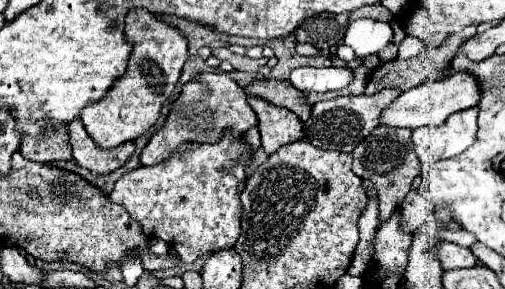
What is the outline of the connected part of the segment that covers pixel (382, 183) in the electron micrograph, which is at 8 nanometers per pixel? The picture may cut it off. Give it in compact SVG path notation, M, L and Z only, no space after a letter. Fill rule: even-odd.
M377 126L371 136L367 136L361 144L353 150L353 172L369 180L377 192L379 192L379 226L385 222L395 208L403 202L407 192L411 190L411 182L415 176L421 174L419 158L415 154L413 142L411 142L411 130L407 128L393 128L393 126Z

